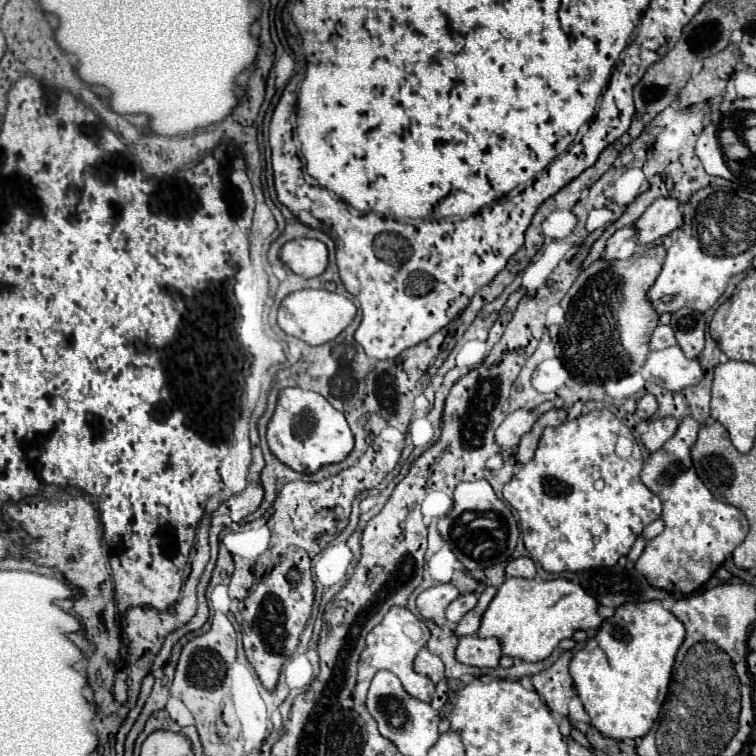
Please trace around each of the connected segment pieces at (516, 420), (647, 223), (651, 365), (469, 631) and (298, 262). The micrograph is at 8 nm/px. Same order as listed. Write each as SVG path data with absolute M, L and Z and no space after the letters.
M516 409L516 411L512 411L502 421L502 425L498 427L498 431L494 435L496 443L502 445L502 447L516 449L520 437L532 429L532 425L536 423L536 419L538 417L532 411L528 411L528 409Z
M672 197L656 199L634 223L638 245L648 245L682 225L680 205Z
M678 345L652 351L642 365L642 377L664 389L680 391L702 381L702 369L698 359L688 359Z
M486 587L486 589L482 591L482 595L480 595L476 607L474 607L470 613L466 613L466 615L456 623L456 627L454 627L454 635L458 635L458 637L466 637L466 635L476 635L476 633L478 633L482 613L486 611L486 607L488 607L488 603L492 601L494 593L496 593L494 587Z
M292 239L282 245L280 259L302 277L318 277L328 265L328 249L318 239Z

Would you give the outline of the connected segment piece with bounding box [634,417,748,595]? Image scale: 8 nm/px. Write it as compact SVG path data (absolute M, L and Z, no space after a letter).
M680 419L678 431L658 451L650 455L640 473L644 485L662 501L664 531L650 539L636 561L636 571L648 579L652 587L674 595L688 595L698 591L724 559L748 535L748 521L734 505L716 501L708 487L700 481L690 459L690 447L696 443L700 423L696 419Z

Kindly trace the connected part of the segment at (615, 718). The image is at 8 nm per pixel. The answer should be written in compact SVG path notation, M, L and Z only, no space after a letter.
M660 601L624 603L606 619L598 635L574 653L570 675L590 723L610 739L640 739L660 715L668 694L678 647L684 641L682 621L666 611Z

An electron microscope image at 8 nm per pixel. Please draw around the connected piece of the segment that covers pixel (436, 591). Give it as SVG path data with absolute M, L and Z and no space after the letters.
M442 583L436 587L430 587L426 591L422 591L416 599L416 607L418 613L422 615L422 619L426 621L434 621L436 625L446 625L446 617L444 611L446 607L458 597L458 589L452 583Z

